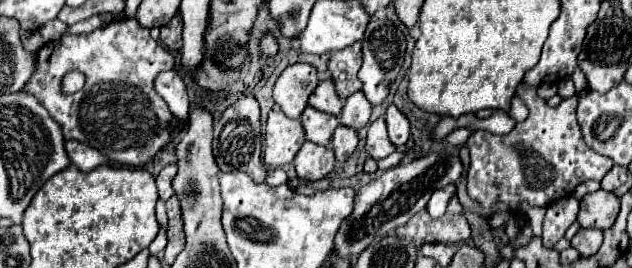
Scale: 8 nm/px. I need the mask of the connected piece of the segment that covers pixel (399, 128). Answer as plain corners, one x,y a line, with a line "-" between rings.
389,106
387,114
385,114
385,122
387,122
387,130
389,130
389,140
395,146
401,146
409,140
411,130
409,130
409,120
397,110
397,106

